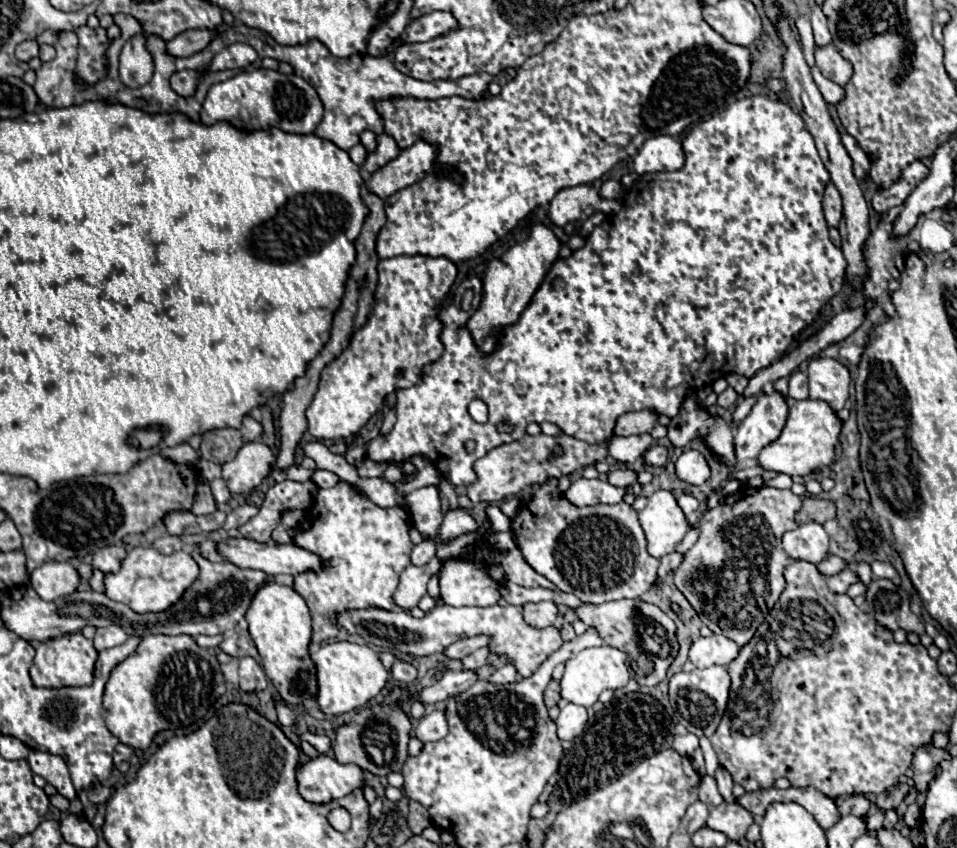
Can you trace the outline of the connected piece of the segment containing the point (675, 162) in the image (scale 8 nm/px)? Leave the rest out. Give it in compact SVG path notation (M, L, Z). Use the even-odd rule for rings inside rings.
M658 135L648 138L634 158L636 174L652 174L666 170L680 170L684 166L684 150L678 138Z

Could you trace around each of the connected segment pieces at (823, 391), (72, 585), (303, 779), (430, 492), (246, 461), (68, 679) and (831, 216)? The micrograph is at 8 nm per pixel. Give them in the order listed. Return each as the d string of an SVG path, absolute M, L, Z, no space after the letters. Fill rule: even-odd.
M814 358L808 366L810 398L828 402L836 412L844 408L850 388L850 372L834 358Z
M52 560L32 572L30 586L36 590L36 594L42 600L52 602L60 596L68 596L76 592L80 586L80 574L70 562Z
M316 756L298 766L298 792L312 804L328 804L364 786L364 774L356 764L340 764L330 756Z
M428 486L428 488L410 492L406 496L406 510L412 518L414 528L424 538L434 538L436 532L440 532L442 510L440 510L440 498L438 498L436 486Z
M248 442L238 450L234 460L222 466L222 478L232 494L248 496L270 474L274 462L276 456L266 444Z
M82 632L64 634L36 646L36 656L30 666L30 676L34 686L38 688L66 688L66 686L88 686L94 680L94 664L96 664L96 648L94 640L86 638Z
M834 184L826 186L826 194L824 194L822 204L824 204L824 216L826 216L828 226L836 228L842 220L842 198L840 198L840 192L836 190Z

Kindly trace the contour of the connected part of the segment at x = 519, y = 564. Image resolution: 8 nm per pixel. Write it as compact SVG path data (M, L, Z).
M518 548L508 550L506 558L502 560L502 568L506 574L506 580L518 584L518 586L542 586L542 588L554 588L554 584L550 580L546 580L542 574L538 574L522 556L522 552Z

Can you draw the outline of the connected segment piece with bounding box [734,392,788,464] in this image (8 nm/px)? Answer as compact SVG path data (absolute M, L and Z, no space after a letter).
M764 392L760 400L754 404L752 412L746 416L744 422L738 424L736 436L734 436L734 452L736 452L736 464L756 458L762 448L772 444L788 416L786 400L778 392Z

